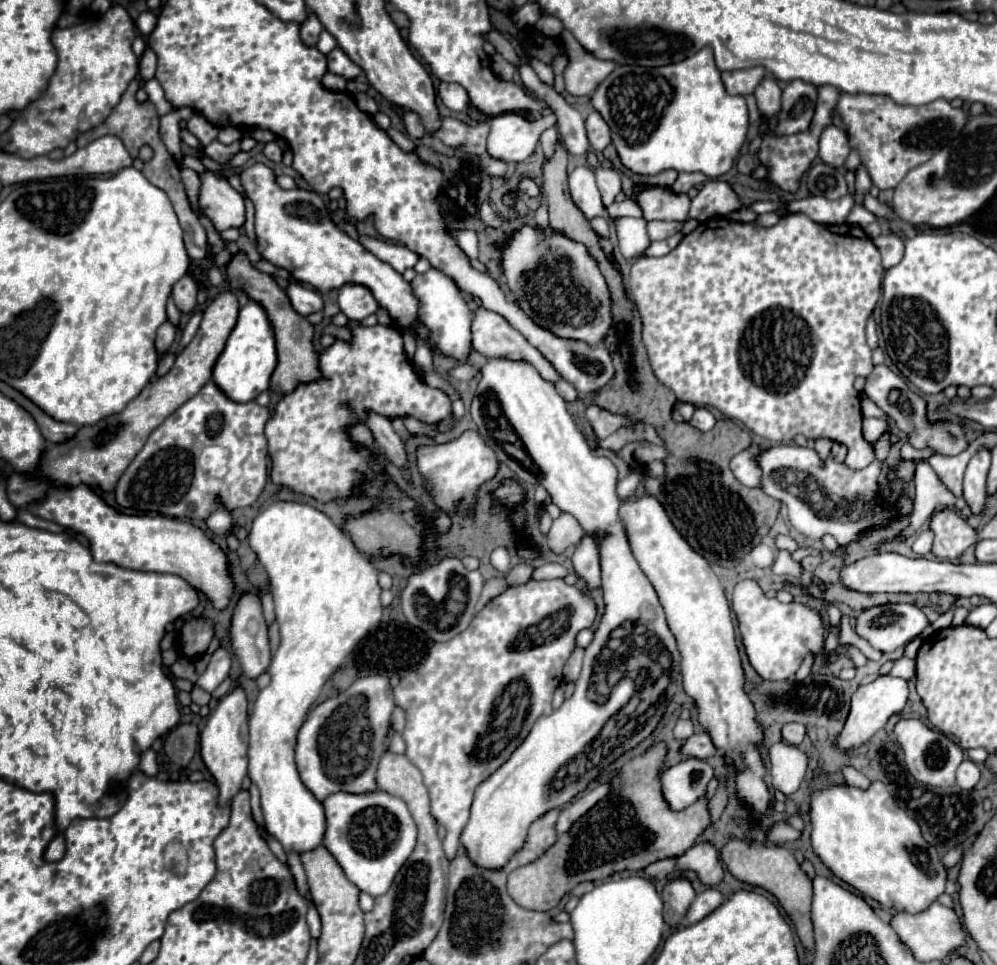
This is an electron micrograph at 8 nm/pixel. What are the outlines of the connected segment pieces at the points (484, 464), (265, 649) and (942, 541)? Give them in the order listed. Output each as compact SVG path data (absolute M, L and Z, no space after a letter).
M465 432L461 438L449 444L429 444L419 448L419 470L427 476L427 486L435 488L435 502L443 510L451 512L459 502L473 502L475 490L481 482L489 480L497 470L497 456L489 446L485 446L483 438L477 432Z
M243 596L231 618L231 646L239 658L245 676L257 678L271 662L267 626L257 596Z
M941 510L931 518L929 524L935 532L935 542L933 542L933 554L939 560L953 560L959 558L971 544L981 540L981 536L969 528L969 524L957 516L955 510Z

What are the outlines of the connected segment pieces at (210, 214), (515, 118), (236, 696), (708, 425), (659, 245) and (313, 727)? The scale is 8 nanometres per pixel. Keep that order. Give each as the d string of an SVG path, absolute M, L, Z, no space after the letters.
M211 170L199 174L199 178L201 178L199 206L205 212L205 216L213 222L215 230L223 232L229 226L243 226L245 200L229 184L229 180Z
M513 112L493 116L489 118L491 134L487 138L487 152L503 162L521 162L535 150L541 132L553 124L553 114L533 122Z
M241 688L227 694L201 730L201 758L219 788L219 806L229 806L247 776L247 698Z
M697 408L697 410L693 412L689 424L691 424L693 428L699 428L699 430L705 432L705 430L711 430L711 428L713 428L715 418L713 418L713 414L711 414L707 408Z
M677 232L675 236L671 236L671 238L665 240L665 242L651 242L651 246L649 246L643 254L645 254L645 256L665 256L667 252L671 252L671 250L681 242L681 238L683 238L683 234Z
M365 676L347 690L311 708L297 734L295 762L307 790L325 802L335 792L367 794L379 790L377 766L387 752L387 734L391 730L391 712L395 710L389 678Z

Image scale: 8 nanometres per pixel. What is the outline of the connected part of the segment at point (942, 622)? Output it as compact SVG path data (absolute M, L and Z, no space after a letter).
M953 602L951 606L949 606L949 610L947 612L943 612L935 622L933 622L933 626L935 626L935 630L941 630L941 628L947 628L951 622L953 622L953 614L955 614L955 610L957 610L957 604Z

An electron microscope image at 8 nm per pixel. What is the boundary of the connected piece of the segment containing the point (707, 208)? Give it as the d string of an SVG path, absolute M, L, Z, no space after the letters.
M709 180L705 182L705 186L699 190L699 194L691 200L691 212L695 212L697 220L707 220L713 214L721 214L727 216L729 212L737 210L739 198L737 194L731 190L731 186L727 182L721 180Z

